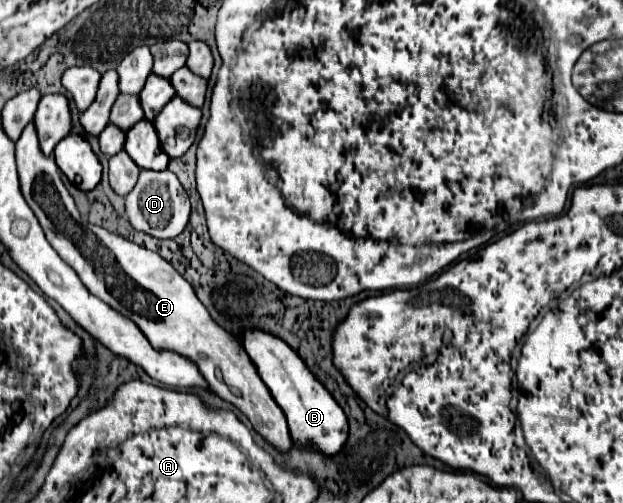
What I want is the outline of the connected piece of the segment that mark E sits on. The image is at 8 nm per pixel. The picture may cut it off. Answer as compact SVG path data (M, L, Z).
M28 123L16 141L16 165L22 195L36 213L48 243L56 249L64 263L76 271L84 287L98 299L104 299L104 303L108 303L114 311L136 323L156 351L176 351L196 363L212 391L216 391L224 401L236 405L250 419L252 427L272 445L280 451L288 451L290 433L284 413L272 399L266 383L260 379L258 369L244 351L242 343L212 321L196 297L194 287L166 259L82 219L72 195L62 183L54 155L42 153L34 123Z

